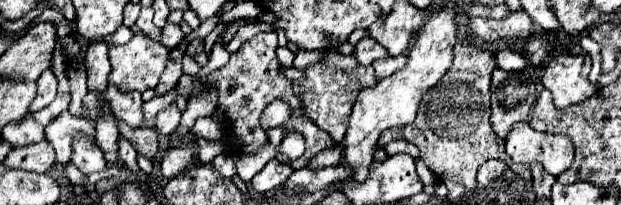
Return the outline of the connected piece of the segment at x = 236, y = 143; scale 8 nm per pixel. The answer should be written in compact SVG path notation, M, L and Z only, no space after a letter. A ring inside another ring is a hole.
M275 30L261 32L245 42L237 52L233 52L229 62L223 68L211 72L205 80L195 80L195 76L183 74L171 92L155 96L153 100L145 102L143 112L147 118L155 118L163 108L175 104L177 96L183 96L185 100L189 100L195 94L209 90L209 86L213 86L213 90L219 92L217 108L221 110L223 120L229 124L229 126L225 126L225 152L229 152L231 156L257 154L261 148L265 148L269 144L267 132L259 126L259 118L261 118L261 112L265 110L265 106L275 98L287 100L295 110L299 110L299 106L303 106L301 100L293 94L293 82L285 74L281 74L281 64L277 60L275 50L277 50Z

